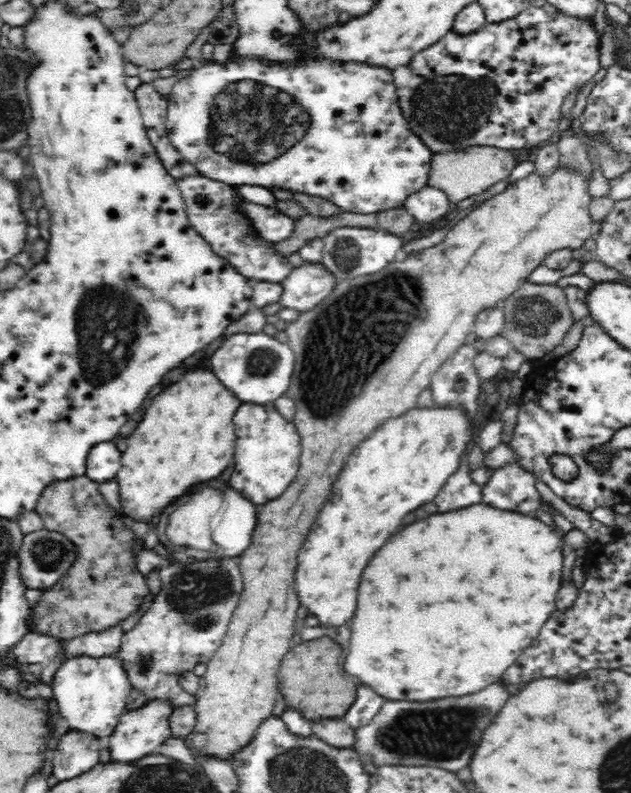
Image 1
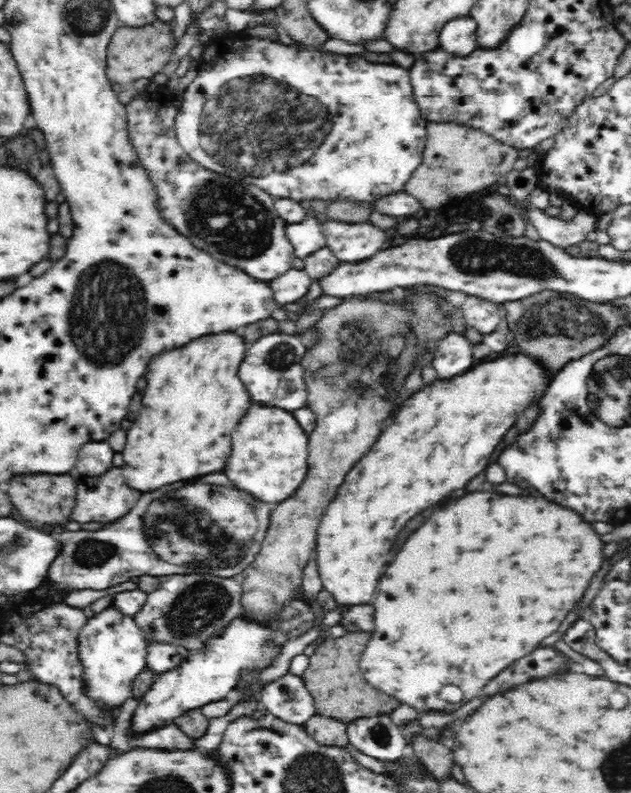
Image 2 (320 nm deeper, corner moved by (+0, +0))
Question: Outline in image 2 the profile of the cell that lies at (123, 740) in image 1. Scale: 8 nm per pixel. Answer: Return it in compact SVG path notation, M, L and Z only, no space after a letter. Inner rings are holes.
M301 598L286 606L282 613L284 622L280 622L281 627L277 630L258 627L258 623L250 623L242 618L237 619L222 633L210 638L202 652L190 652L188 660L184 660L180 668L156 675L150 690L138 701L131 716L130 731L135 736L150 734L162 726L172 724L174 718L182 716L184 712L200 709L208 702L228 699L228 694L235 685L234 678L238 678L242 669L260 667L264 670L280 654L284 641L302 635L316 624L313 608Z

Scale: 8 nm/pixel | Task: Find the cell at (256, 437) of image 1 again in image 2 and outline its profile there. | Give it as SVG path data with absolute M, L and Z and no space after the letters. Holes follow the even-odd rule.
M250 406L246 416L232 430L232 456L226 464L228 478L262 502L286 500L306 478L308 438L291 412L278 408Z

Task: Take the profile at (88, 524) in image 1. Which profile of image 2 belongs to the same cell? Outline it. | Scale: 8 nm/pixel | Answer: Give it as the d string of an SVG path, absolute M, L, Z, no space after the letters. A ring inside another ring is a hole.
M26 474L26 476L12 478L8 485L4 486L21 516L32 525L47 526L48 529L52 526L64 527L71 521L72 510L76 506L76 496L78 496L77 488L78 483L68 474Z

